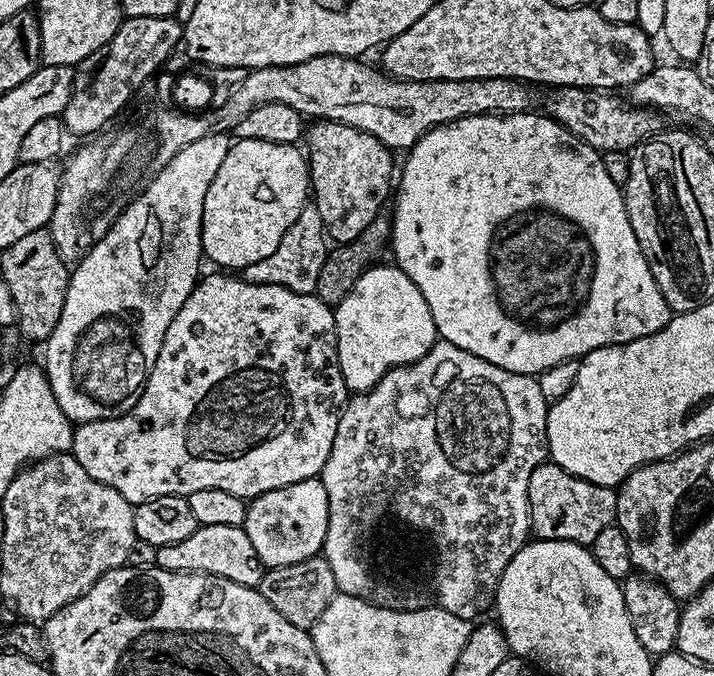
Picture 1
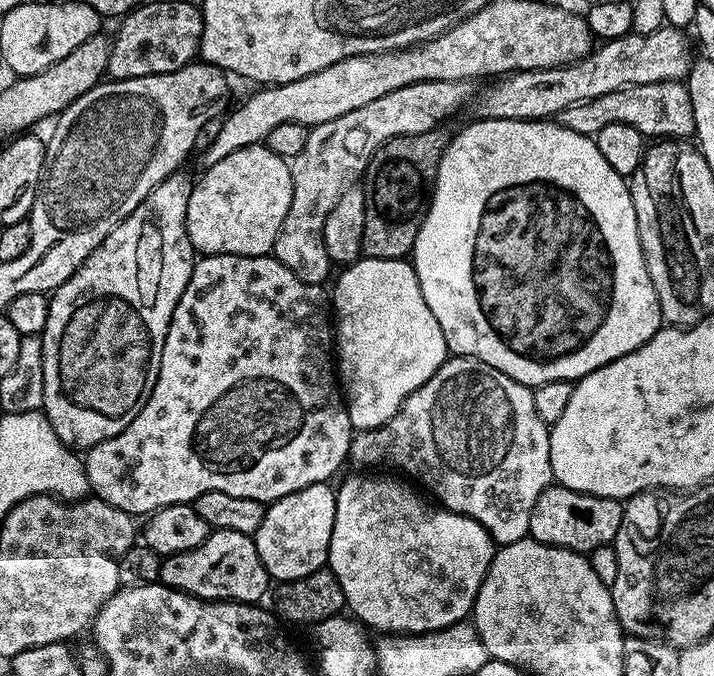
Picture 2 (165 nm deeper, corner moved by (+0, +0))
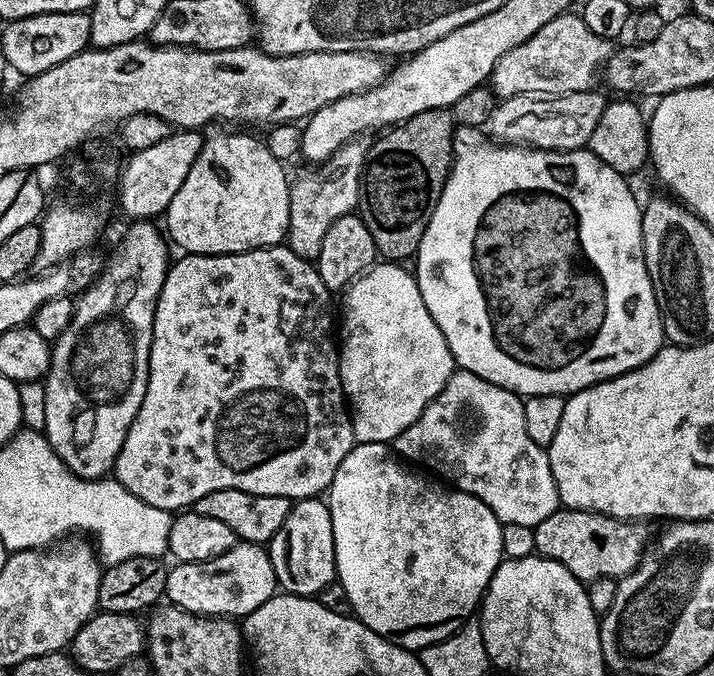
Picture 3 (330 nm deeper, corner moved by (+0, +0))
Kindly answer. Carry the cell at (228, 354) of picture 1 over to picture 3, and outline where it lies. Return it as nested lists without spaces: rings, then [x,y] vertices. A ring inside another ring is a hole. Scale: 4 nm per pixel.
[[[287,246],[255,248],[249,252],[235,252],[234,254],[226,254],[225,256],[194,256],[184,254],[181,257],[181,260],[177,264],[175,261],[169,267],[162,290],[158,294],[158,302],[154,310],[154,326],[152,327],[152,345],[150,346],[150,366],[148,367],[146,398],[142,398],[142,406],[138,410],[138,414],[134,418],[134,422],[130,426],[126,438],[122,442],[122,450],[118,450],[114,478],[122,486],[126,486],[126,490],[130,490],[130,494],[134,494],[134,498],[138,498],[150,506],[158,506],[158,510],[166,510],[173,514],[179,513],[181,510],[191,509],[198,502],[198,498],[210,494],[210,490],[246,490],[246,494],[274,494],[293,502],[316,498],[321,494],[327,493],[328,487],[332,485],[332,479],[338,470],[338,466],[342,466],[342,458],[346,458],[346,454],[350,454],[350,450],[354,447],[354,437],[352,434],[352,417],[349,409],[346,407],[344,387],[340,381],[340,353],[337,341],[334,339],[333,293],[322,282],[315,263],[302,259],[298,254],[294,254],[294,250],[290,250]]]

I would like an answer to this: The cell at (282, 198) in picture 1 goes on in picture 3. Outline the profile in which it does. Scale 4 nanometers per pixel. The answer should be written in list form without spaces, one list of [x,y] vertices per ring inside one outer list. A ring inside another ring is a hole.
[[[232,130],[225,136],[208,136],[204,141],[186,182],[170,202],[166,213],[167,235],[185,253],[194,256],[225,256],[235,252],[249,252],[255,248],[271,248],[285,243],[290,222],[290,176],[284,173],[285,165],[270,154],[263,139],[243,136],[243,131]]]

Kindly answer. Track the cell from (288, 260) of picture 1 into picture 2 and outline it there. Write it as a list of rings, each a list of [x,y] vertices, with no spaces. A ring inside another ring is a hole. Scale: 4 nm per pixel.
[[[423,80],[410,86],[402,86],[402,90],[390,90],[390,94],[382,94],[382,98],[374,98],[366,106],[358,106],[358,110],[350,110],[350,114],[342,114],[342,118],[334,118],[330,122],[322,122],[315,125],[309,131],[306,138],[306,150],[291,160],[292,169],[292,197],[290,198],[290,210],[286,210],[286,218],[282,222],[282,230],[274,242],[271,255],[276,257],[286,270],[294,270],[298,278],[307,284],[323,285],[328,271],[334,268],[332,259],[326,254],[326,242],[324,241],[324,227],[330,210],[342,198],[342,194],[353,183],[356,175],[367,169],[372,155],[378,151],[386,141],[395,136],[409,136],[410,134],[422,134],[431,128],[441,127],[464,103],[471,101],[474,96],[474,84],[471,80]]]

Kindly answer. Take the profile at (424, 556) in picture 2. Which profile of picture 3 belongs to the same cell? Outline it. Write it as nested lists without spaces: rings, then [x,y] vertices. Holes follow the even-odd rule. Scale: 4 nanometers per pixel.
[[[356,444],[350,450],[350,454],[342,458],[342,466],[338,466],[332,485],[328,487],[326,503],[332,515],[332,529],[334,530],[336,580],[342,586],[342,590],[346,590],[346,598],[350,598],[351,615],[361,620],[370,630],[374,630],[374,634],[403,648],[419,650],[442,642],[446,637],[454,635],[467,620],[473,619],[474,613],[484,599],[484,592],[488,589],[490,578],[494,578],[494,570],[498,570],[500,561],[505,559],[504,532],[506,528],[496,517],[494,510],[490,510],[486,502],[474,498],[474,494],[466,494],[439,479],[429,478],[427,475],[419,476],[411,470],[416,471],[403,459],[398,458],[388,444]]]

